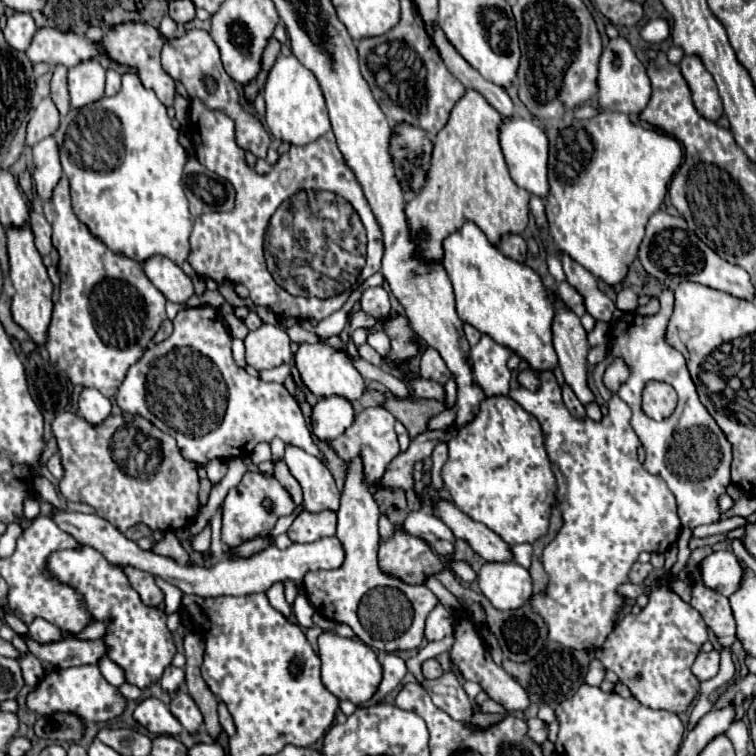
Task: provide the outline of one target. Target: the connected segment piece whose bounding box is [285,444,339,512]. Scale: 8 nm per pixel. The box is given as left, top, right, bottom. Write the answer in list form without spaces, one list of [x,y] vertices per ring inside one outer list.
[[[287,444],[285,462],[297,482],[303,486],[305,510],[321,512],[339,508],[339,490],[335,486],[335,480],[319,458],[293,444]]]

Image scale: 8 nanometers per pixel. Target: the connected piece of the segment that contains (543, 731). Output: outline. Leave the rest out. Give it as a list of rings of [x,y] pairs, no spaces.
[[[531,718],[531,720],[527,720],[527,726],[529,726],[529,736],[535,742],[543,744],[547,740],[547,736],[549,736],[549,724],[547,722],[543,722],[539,718]]]

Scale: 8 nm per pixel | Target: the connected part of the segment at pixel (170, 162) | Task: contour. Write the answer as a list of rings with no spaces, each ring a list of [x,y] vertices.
[[[135,72],[123,74],[123,88],[113,98],[101,98],[83,108],[71,108],[55,132],[61,154],[63,174],[71,184],[71,200],[77,218],[103,240],[103,244],[127,258],[145,262],[151,256],[167,256],[175,264],[183,264],[189,254],[189,236],[193,216],[189,214],[187,198],[181,186],[187,154],[177,140],[177,130],[171,126],[167,108],[147,90]]]

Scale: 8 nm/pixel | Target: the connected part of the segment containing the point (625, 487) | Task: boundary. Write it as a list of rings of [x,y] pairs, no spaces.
[[[553,372],[541,374],[539,390],[531,392],[527,388],[515,388],[509,392],[509,398],[533,414],[543,428],[547,454],[559,486],[559,508],[565,520],[555,540],[543,550],[543,566],[549,574],[547,592],[533,596],[531,606],[547,620],[549,638],[553,642],[575,650],[597,650],[615,626],[617,610],[623,604],[623,598],[617,594],[617,586],[629,580],[627,574],[637,562],[637,556],[641,552],[665,552],[677,540],[681,522],[675,508],[675,496],[659,476],[649,474],[637,460],[637,448],[641,442],[629,424],[631,408],[619,396],[609,400],[609,414],[606,406],[600,407],[602,415],[607,415],[601,422],[593,422],[589,418],[577,420],[569,414]]]

